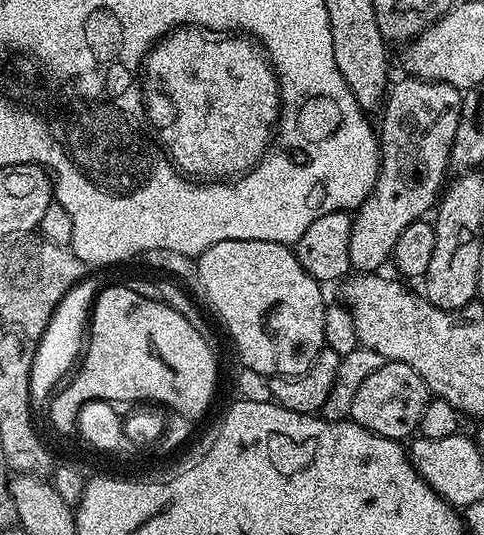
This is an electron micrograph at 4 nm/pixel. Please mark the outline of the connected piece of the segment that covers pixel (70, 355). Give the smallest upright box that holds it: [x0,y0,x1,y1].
[30,277,100,411]

